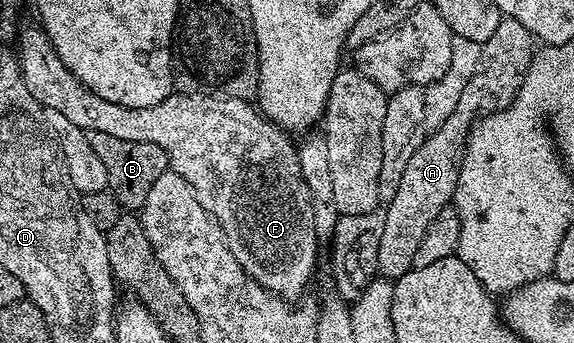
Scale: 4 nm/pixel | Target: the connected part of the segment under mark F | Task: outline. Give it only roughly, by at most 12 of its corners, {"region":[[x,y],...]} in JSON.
{"region":[[42,26],[25,89],[83,131],[161,145],[241,269],[288,301],[321,241],[296,144],[254,102],[97,97]]}

